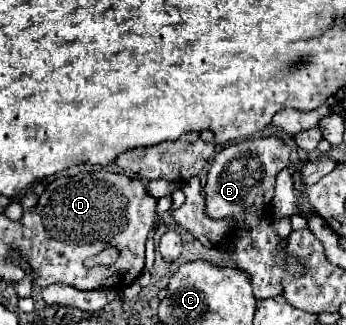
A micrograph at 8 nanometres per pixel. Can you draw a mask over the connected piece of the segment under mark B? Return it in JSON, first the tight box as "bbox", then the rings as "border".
{"bbox":[206,136,302,300],"border":[[[276,136],[250,138],[222,148],[210,162],[210,170],[206,176],[206,214],[210,214],[210,218],[236,220],[234,230],[226,238],[228,252],[238,268],[250,272],[254,296],[258,300],[282,294],[282,276],[288,272],[300,274],[302,266],[298,258],[288,258],[286,248],[280,246],[280,238],[274,234],[272,216],[270,212],[266,212],[274,196],[276,174],[290,164],[288,156],[290,148]]]}

